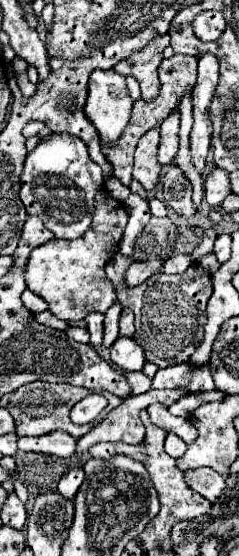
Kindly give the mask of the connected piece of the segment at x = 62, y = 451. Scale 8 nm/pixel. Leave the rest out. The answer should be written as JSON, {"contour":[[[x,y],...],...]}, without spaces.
{"contour":[[[59,429],[41,437],[19,437],[21,451],[35,451],[35,453],[47,453],[57,457],[71,457],[75,453],[75,445],[77,439]]]}

